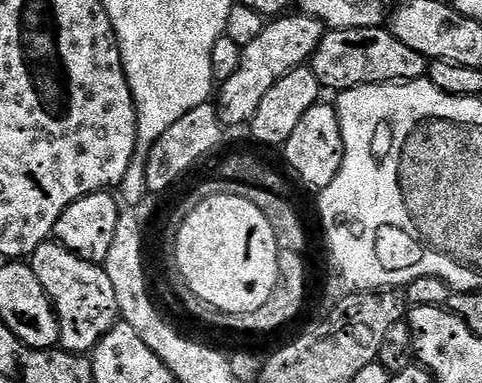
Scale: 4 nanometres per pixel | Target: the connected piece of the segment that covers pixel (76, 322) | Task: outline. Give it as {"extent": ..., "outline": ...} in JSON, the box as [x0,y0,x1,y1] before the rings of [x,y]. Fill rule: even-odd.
{"extent":[31,238,119,353],"outline":[[[53,238],[34,250],[31,267],[57,311],[57,321],[61,327],[60,347],[66,352],[92,353],[119,320],[115,286],[111,286],[111,278],[105,273],[104,267],[79,258]]]}

